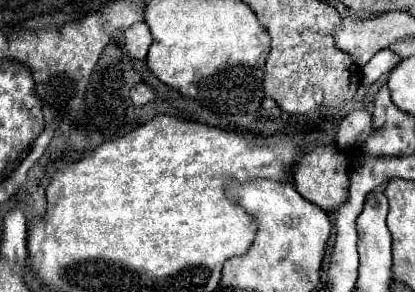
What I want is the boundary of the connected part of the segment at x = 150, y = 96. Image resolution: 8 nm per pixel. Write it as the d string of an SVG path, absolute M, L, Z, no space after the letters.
M137 83L131 89L131 99L133 99L135 105L145 105L145 103L149 103L149 101L155 99L155 91L147 83Z

